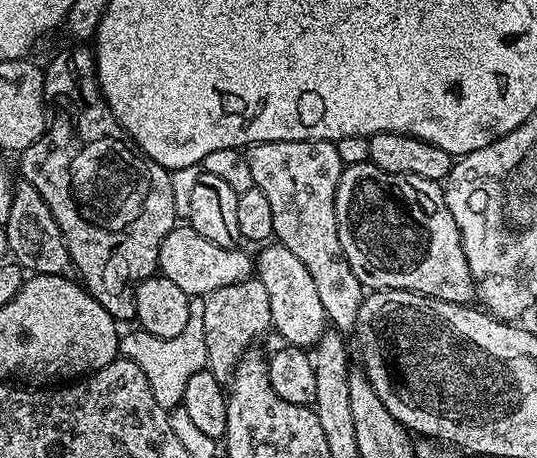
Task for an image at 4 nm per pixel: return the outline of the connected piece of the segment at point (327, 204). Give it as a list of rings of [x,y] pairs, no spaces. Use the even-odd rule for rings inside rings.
[[[274,140],[252,144],[246,149],[246,154],[255,187],[267,195],[269,207],[273,210],[274,239],[283,244],[285,250],[291,251],[304,264],[305,270],[309,270],[321,298],[321,306],[325,306],[328,321],[344,334],[354,333],[365,289],[357,274],[353,274],[337,234],[335,195],[345,167],[341,162],[341,154],[337,154],[337,146],[330,140]]]

